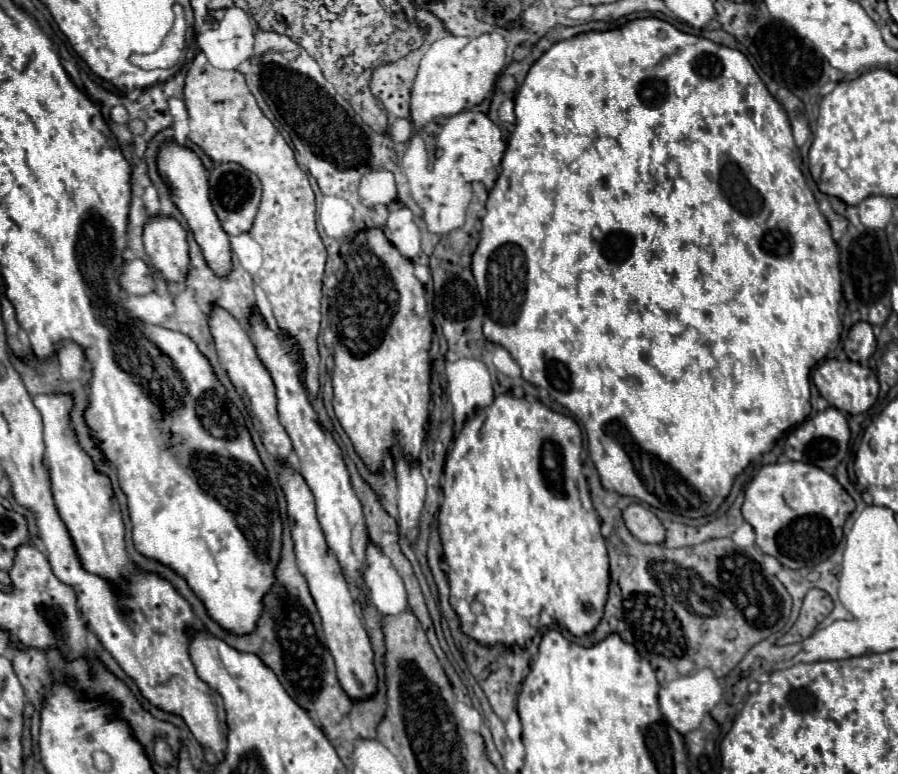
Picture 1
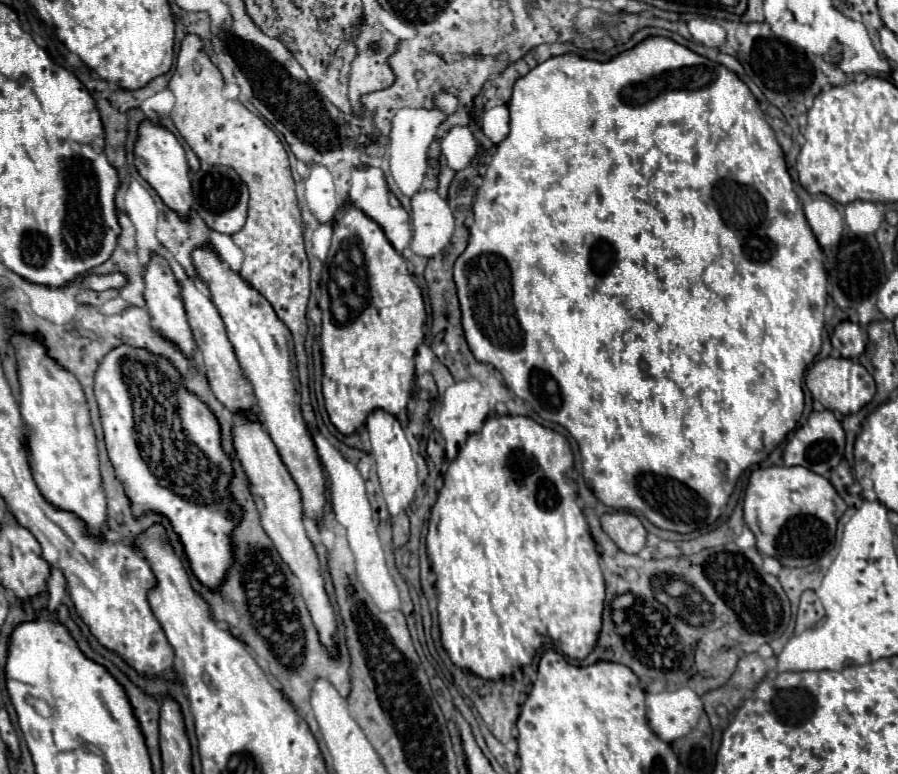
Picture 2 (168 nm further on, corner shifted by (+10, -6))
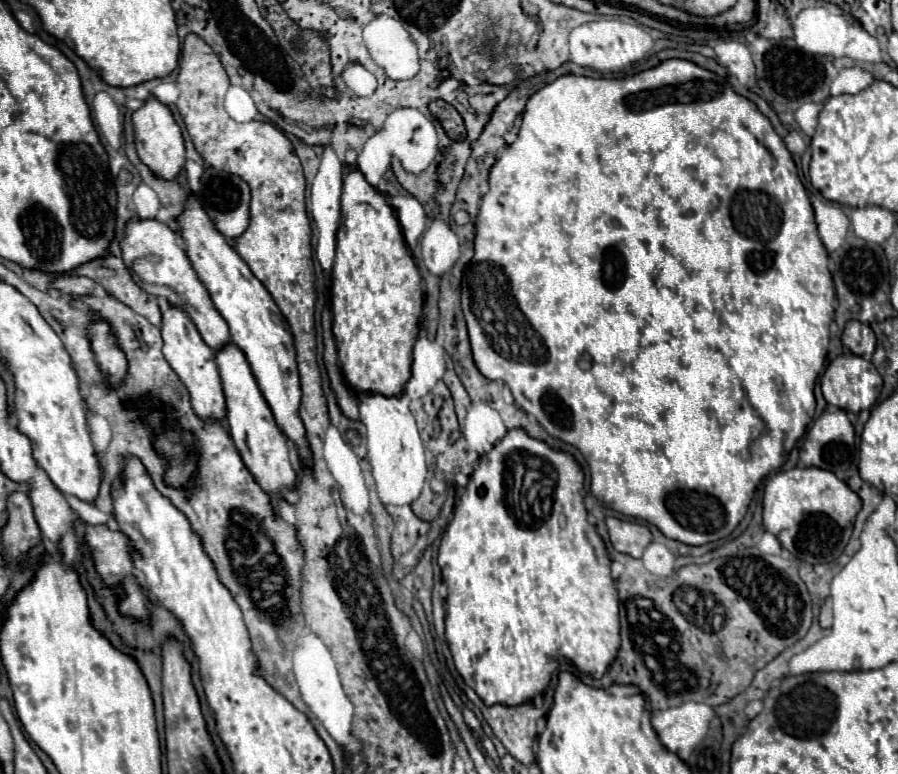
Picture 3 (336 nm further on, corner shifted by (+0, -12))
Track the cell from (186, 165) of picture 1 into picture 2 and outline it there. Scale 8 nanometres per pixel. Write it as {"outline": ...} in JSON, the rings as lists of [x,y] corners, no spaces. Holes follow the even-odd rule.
{"outline":[[[149,120],[141,122],[139,138],[135,144],[135,166],[137,166],[139,174],[149,182],[149,186],[161,196],[165,206],[169,206],[173,212],[181,214],[181,218],[189,218],[189,212],[193,208],[189,166],[187,166],[183,146],[177,142],[177,138],[167,128],[155,126]]]}

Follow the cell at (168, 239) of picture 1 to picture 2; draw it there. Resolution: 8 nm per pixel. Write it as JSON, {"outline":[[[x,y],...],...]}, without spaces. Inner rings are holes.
{"outline":[[[151,252],[149,262],[145,266],[145,302],[147,302],[147,310],[151,314],[151,326],[155,330],[159,330],[167,340],[171,340],[181,352],[193,354],[195,344],[193,344],[191,330],[189,330],[189,324],[187,324],[187,318],[185,318],[181,284],[175,278],[169,262],[159,252]]]}

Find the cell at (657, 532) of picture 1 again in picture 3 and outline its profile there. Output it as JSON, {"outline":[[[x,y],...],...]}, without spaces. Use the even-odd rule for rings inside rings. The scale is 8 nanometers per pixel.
{"outline":[[[607,518],[607,530],[611,544],[617,552],[629,554],[633,558],[641,558],[643,550],[651,542],[651,532],[647,526],[637,522],[627,522],[619,518]]]}

